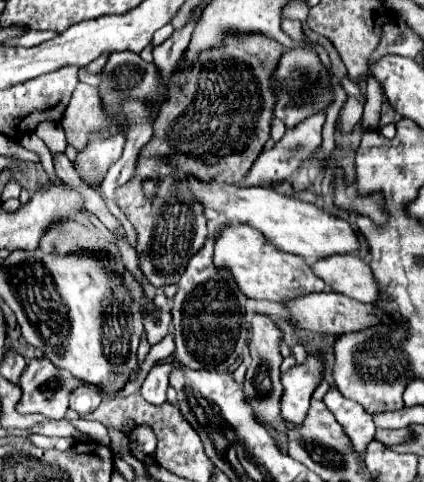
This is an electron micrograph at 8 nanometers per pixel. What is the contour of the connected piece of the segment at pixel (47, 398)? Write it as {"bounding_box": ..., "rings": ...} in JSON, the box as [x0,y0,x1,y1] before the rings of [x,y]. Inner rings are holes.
{"bounding_box":[17,358,81,420],"rings":[[[43,358],[27,364],[19,384],[23,390],[17,404],[19,414],[41,414],[49,420],[61,420],[69,406],[71,388],[77,388],[81,382]]]}

